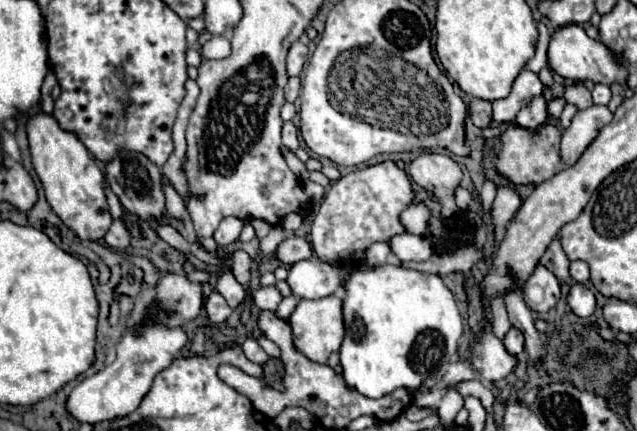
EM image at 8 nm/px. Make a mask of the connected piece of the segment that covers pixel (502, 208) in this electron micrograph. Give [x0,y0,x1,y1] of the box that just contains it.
[493,186,521,246]

